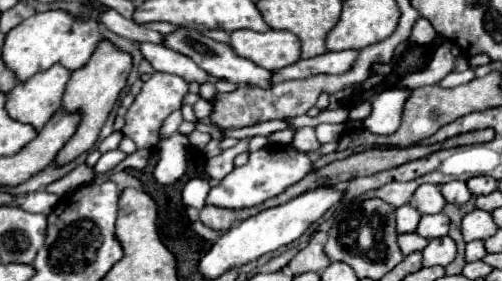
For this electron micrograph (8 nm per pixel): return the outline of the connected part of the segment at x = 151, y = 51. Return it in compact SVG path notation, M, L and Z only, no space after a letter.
M137 42L137 46L139 46L141 54L149 60L153 70L157 70L157 72L177 74L185 82L197 82L197 84L221 82L221 80L217 80L217 76L209 76L209 72L201 72L201 68L197 68L197 64L193 64L193 60L189 60L189 56L181 56L179 52L173 52L171 48L165 48L161 44L145 44L145 42Z

